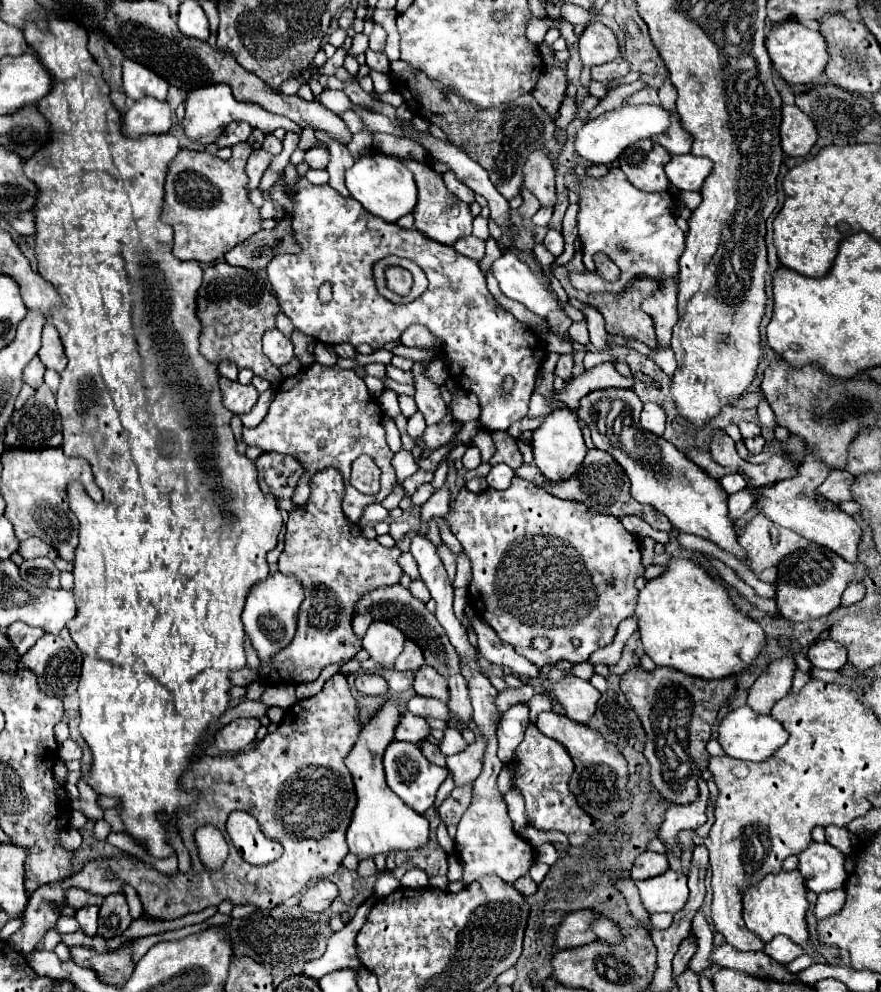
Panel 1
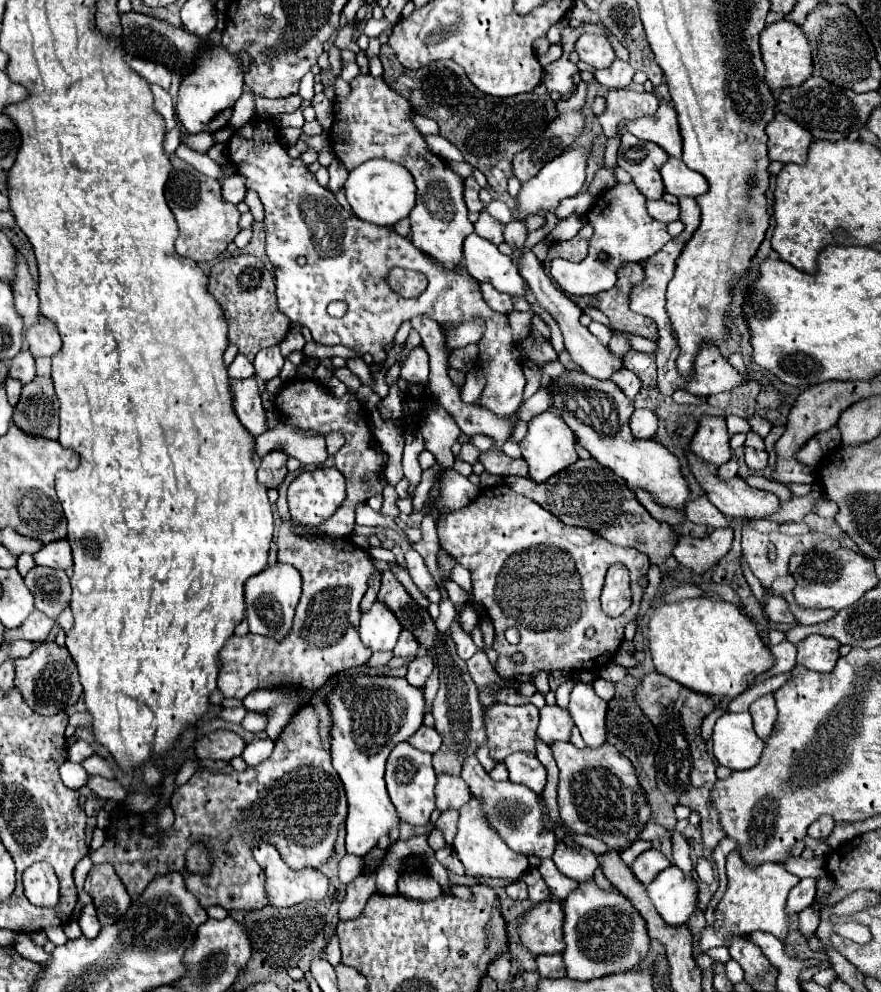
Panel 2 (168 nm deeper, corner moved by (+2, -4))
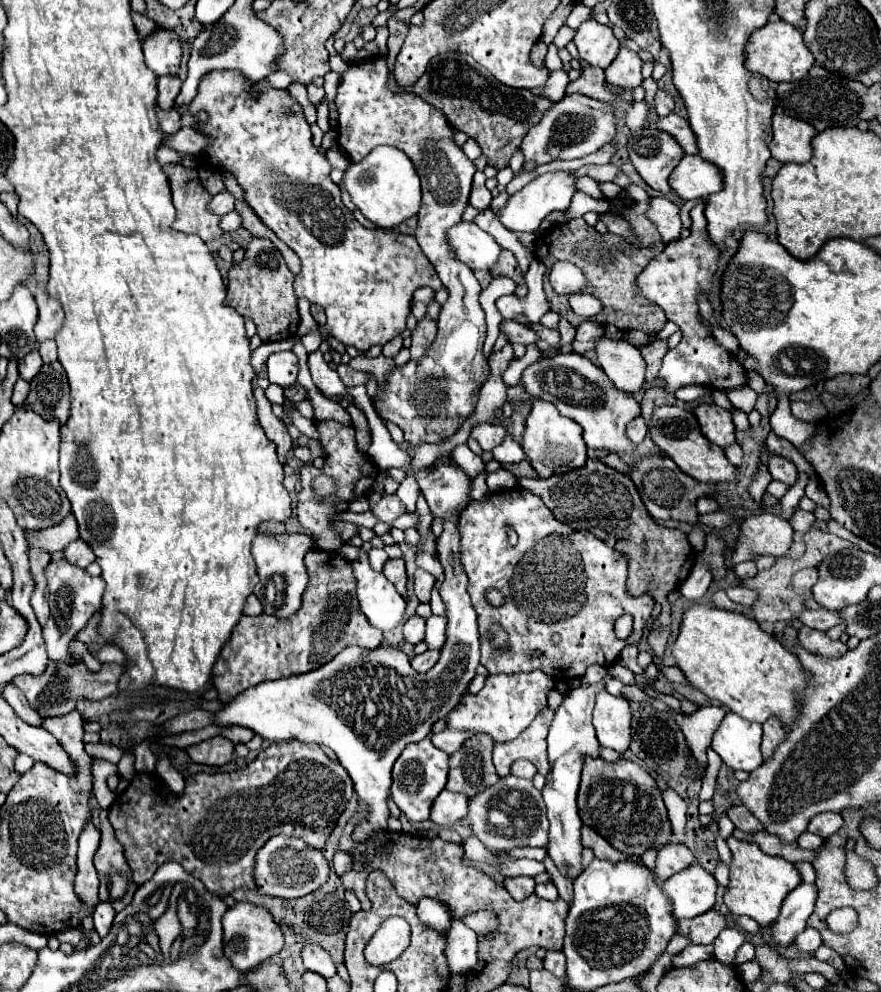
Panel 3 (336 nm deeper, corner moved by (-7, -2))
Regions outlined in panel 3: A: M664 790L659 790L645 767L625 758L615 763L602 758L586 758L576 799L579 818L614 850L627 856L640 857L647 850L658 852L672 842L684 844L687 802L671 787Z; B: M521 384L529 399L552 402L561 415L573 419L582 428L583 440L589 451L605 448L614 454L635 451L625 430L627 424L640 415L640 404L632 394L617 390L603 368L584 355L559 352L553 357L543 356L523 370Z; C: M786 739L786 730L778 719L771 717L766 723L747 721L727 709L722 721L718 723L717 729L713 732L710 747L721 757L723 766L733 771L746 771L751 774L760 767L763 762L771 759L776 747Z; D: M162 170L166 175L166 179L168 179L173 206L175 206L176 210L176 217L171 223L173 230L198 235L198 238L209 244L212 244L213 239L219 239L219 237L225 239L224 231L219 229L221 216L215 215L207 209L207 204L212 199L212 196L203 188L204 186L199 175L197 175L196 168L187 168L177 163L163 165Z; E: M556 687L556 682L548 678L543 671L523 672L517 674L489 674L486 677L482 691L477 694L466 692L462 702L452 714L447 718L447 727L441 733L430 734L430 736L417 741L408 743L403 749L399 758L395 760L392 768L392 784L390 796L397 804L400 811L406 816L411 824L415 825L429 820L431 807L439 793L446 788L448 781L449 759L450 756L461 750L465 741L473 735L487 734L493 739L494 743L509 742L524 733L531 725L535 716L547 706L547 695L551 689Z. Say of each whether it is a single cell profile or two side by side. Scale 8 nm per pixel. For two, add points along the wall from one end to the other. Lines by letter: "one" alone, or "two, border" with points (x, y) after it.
A: two, border (662, 792), (661, 797), (671, 825), (672, 841)
B: one
C: two, border (762, 724), (759, 748), (761, 758), (764, 761)
D: one
E: two, border (430, 736), (430, 740), (438, 748), (450, 755)

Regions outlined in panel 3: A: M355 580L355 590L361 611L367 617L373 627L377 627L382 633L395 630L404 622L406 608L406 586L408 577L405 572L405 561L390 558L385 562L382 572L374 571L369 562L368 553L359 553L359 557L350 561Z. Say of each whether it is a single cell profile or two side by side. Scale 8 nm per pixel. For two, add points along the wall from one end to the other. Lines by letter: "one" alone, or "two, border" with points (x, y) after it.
A: two, border (382, 572), (393, 585), (405, 598)

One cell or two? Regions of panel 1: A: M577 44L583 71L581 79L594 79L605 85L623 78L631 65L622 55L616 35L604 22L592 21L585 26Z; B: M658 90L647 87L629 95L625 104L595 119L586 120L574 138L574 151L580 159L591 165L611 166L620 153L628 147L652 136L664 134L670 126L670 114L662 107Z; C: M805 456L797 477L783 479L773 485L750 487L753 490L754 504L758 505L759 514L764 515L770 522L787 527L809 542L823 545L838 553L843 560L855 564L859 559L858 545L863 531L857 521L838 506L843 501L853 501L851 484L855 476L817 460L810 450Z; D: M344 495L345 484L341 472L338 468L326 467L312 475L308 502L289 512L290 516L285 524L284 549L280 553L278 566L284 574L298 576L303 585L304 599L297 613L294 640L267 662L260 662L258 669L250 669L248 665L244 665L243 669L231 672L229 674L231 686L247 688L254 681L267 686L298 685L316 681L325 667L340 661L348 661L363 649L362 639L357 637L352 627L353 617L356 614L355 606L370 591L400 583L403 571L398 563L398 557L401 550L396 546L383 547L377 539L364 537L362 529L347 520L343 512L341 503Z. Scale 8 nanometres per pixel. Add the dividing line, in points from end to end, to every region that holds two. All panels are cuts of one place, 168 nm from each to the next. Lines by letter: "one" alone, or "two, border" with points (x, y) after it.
A: two, border (621, 55), (608, 62), (595, 65), (590, 70), (591, 78)
B: two, border (626, 103), (636, 105), (656, 104), (661, 106)
C: two, border (833, 469), (816, 488), (816, 491), (821, 496), (837, 504)
D: one

